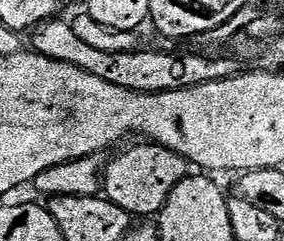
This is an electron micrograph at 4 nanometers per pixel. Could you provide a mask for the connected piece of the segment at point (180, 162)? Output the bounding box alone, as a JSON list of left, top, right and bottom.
[101,145,189,216]

